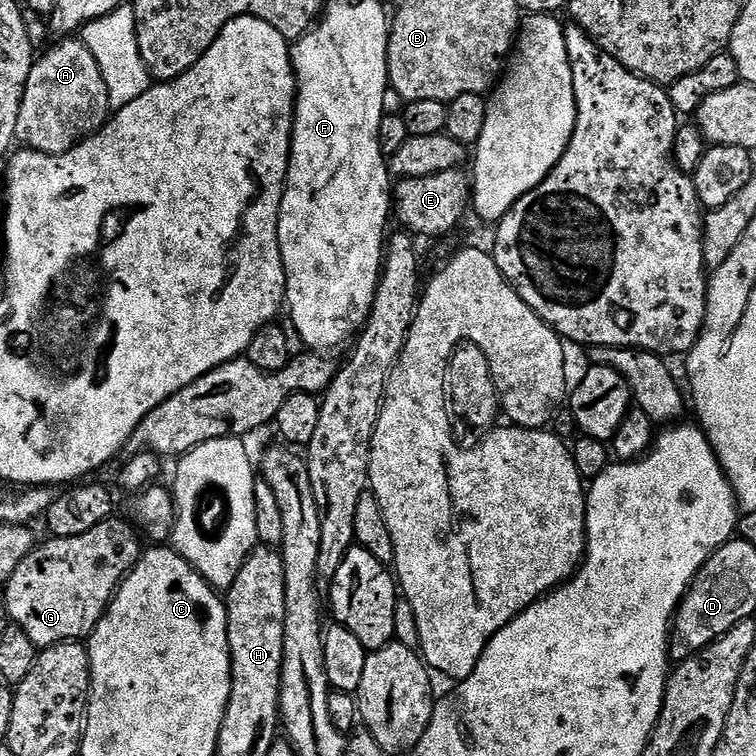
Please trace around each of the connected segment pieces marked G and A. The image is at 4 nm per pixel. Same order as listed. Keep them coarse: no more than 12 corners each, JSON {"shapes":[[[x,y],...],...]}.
{"shapes":[[[127,519],[48,538],[3,585],[37,649],[91,636],[142,555]],[[60,38],[30,70],[16,140],[57,156],[110,119],[102,70]]]}

